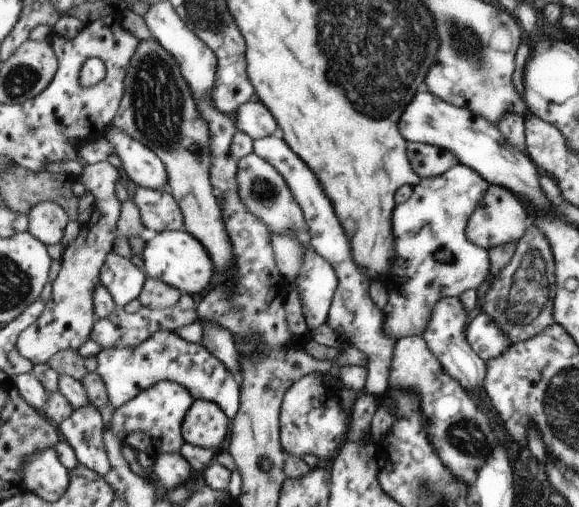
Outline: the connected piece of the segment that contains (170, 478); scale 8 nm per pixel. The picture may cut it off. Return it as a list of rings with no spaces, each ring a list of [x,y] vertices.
[[[164,453],[154,459],[152,465],[158,487],[182,487],[190,481],[190,467],[180,453]]]

